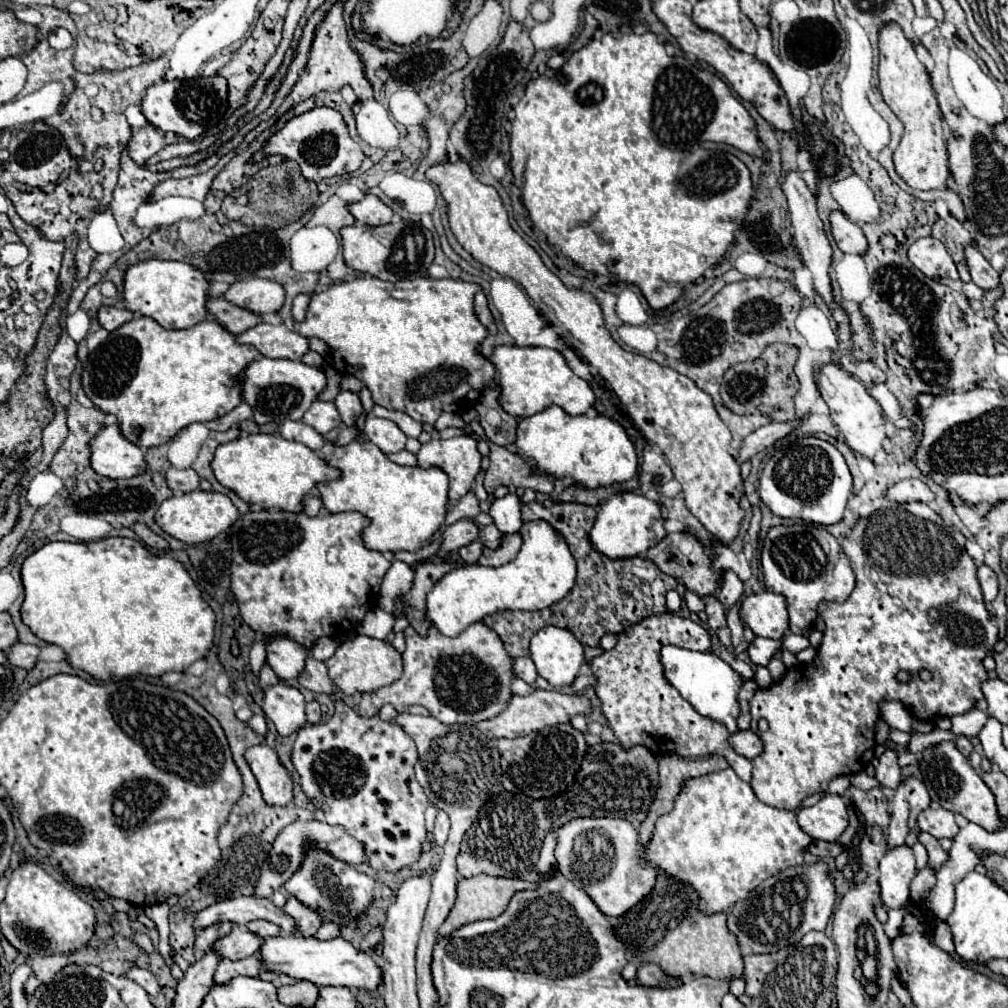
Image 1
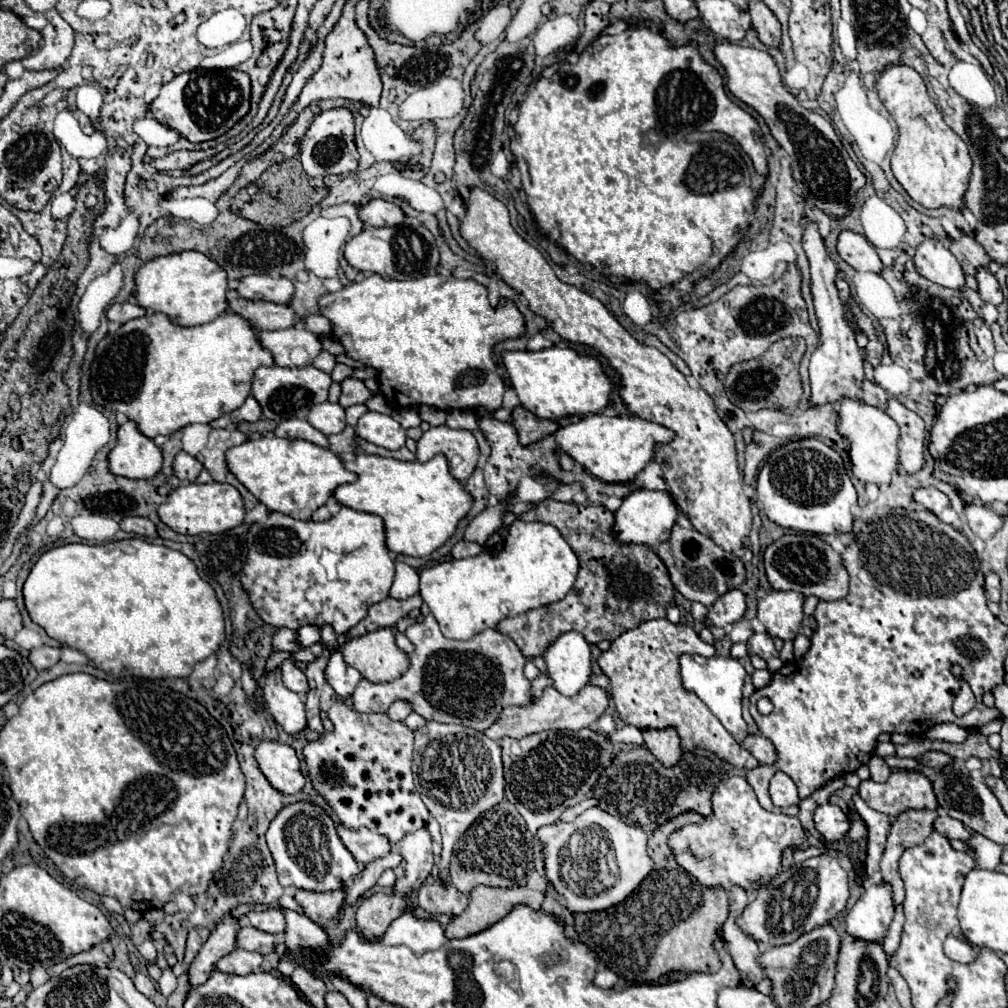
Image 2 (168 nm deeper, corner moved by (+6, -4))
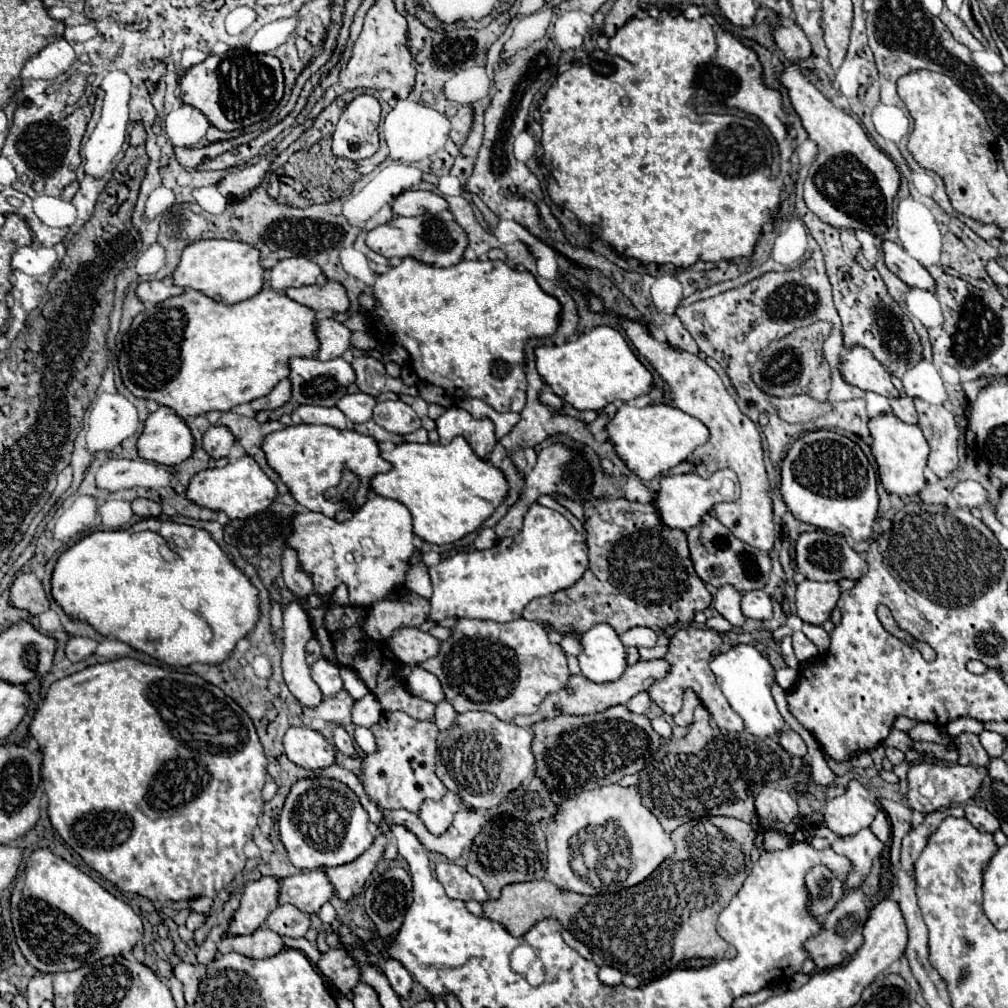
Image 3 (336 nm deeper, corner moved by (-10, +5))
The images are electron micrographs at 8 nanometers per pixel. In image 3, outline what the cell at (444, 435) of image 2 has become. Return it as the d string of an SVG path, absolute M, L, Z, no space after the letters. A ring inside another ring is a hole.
M458 407L446 409L444 415L436 419L436 431L440 435L442 445L450 443L454 437L464 437L480 459L488 459L488 455L496 445L492 421L472 419L470 413Z

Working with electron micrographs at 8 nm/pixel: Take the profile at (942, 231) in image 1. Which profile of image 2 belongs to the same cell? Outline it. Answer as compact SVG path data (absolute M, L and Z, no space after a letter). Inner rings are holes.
M966 234L962 236L962 240L952 240L948 248L960 260L966 274L974 274L978 268L988 268L992 262L986 250Z

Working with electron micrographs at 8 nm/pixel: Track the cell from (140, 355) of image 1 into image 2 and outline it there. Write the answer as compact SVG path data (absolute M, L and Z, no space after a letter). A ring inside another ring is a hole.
M148 312L142 318L122 324L118 332L108 334L98 344L92 364L92 398L108 410L126 414L148 438L156 438L158 434L170 436L194 422L208 424L240 408L252 392L254 370L274 364L270 350L260 344L258 332L258 328L252 328L250 322L236 312L224 312L202 326L180 326L162 312Z

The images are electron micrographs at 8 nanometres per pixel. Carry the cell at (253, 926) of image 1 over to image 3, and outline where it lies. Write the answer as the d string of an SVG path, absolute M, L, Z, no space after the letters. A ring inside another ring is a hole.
M324 869L304 871L280 883L278 905L292 903L304 913L318 913L318 909L334 895L334 887Z

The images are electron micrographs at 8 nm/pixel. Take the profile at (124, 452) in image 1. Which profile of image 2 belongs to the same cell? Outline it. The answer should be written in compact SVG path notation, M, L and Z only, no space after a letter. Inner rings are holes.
M128 420L118 428L118 442L108 454L112 474L126 478L152 478L162 468L162 450Z

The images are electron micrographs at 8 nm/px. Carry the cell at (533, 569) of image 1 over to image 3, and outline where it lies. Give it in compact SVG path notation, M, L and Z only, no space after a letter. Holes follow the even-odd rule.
M532 505L524 516L520 535L502 539L492 549L456 553L430 567L434 595L430 597L432 621L468 617L508 623L520 619L522 609L538 597L568 589L588 569L588 547L582 533L558 511Z

